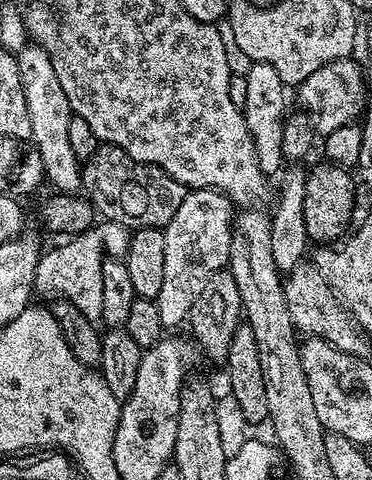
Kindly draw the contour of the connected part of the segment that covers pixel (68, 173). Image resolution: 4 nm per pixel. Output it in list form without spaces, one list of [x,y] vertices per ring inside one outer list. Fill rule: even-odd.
[[[35,43],[25,45],[21,53],[16,54],[18,71],[22,75],[22,91],[26,91],[26,107],[30,110],[30,141],[36,146],[38,155],[42,155],[42,167],[47,184],[57,193],[81,192],[81,166],[82,163],[70,151],[70,119],[73,117],[70,99],[66,99],[66,91],[62,91],[62,83],[58,83],[58,74],[54,72],[54,63],[50,63],[50,55]]]

